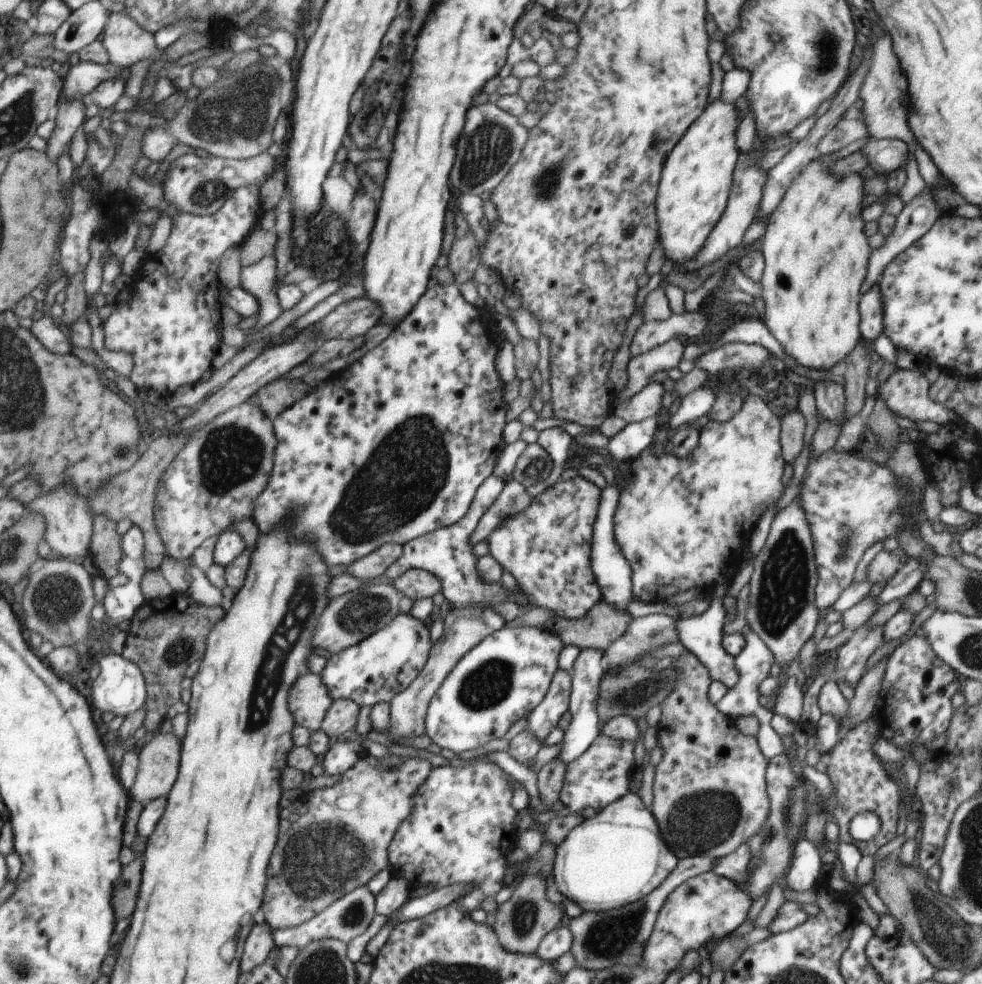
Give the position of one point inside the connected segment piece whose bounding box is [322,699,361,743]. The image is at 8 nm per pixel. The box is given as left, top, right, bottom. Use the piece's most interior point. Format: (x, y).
(343, 716)

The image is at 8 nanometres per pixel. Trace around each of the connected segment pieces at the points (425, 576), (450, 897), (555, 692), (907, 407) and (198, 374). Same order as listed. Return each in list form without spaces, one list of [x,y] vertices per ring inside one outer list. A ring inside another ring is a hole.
[[[410,569],[401,574],[392,586],[413,601],[418,599],[431,599],[441,591],[441,582],[437,576],[424,569]]]
[[[460,883],[443,886],[431,893],[415,899],[408,898],[407,901],[398,909],[388,921],[398,923],[409,920],[419,919],[439,908],[448,906],[459,900],[463,896],[463,886]]]
[[[558,669],[546,696],[518,730],[533,732],[544,744],[548,733],[557,726],[562,714],[569,710],[572,679],[570,671]]]
[[[920,367],[911,370],[896,369],[876,391],[892,413],[912,421],[932,421],[938,425],[956,422],[958,415],[944,405],[930,400],[930,384]]]
[[[242,187],[230,198],[227,205],[213,215],[195,215],[179,211],[175,216],[171,235],[167,243],[154,256],[146,257],[141,275],[135,284],[131,299],[126,304],[116,305],[109,319],[104,322],[105,346],[109,351],[131,352],[136,363],[131,380],[140,390],[154,392],[158,400],[167,399],[186,384],[201,382],[208,370],[212,371],[212,360],[220,346],[220,324],[222,316],[216,310],[220,292],[222,258],[232,248],[242,248],[256,230],[257,219],[263,216],[264,206],[261,188]]]

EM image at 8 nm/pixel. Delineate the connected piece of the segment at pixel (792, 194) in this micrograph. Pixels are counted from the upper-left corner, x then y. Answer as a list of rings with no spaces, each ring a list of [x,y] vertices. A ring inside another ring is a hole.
[[[812,159],[806,169],[786,189],[783,199],[767,220],[767,229],[761,240],[761,251],[765,261],[761,277],[762,300],[765,318],[761,321],[772,332],[772,336],[784,344],[786,352],[806,368],[816,368],[825,373],[833,370],[838,360],[848,358],[858,346],[858,302],[860,288],[869,270],[870,250],[868,236],[864,234],[862,200],[864,200],[864,178],[858,173],[837,175],[831,171],[835,162],[820,162]]]

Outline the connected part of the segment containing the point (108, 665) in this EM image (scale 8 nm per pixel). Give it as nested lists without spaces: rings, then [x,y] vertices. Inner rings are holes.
[[[112,651],[98,658],[101,674],[93,684],[93,702],[103,712],[114,712],[116,715],[130,716],[146,708],[149,702],[149,684],[143,670],[124,654]]]

